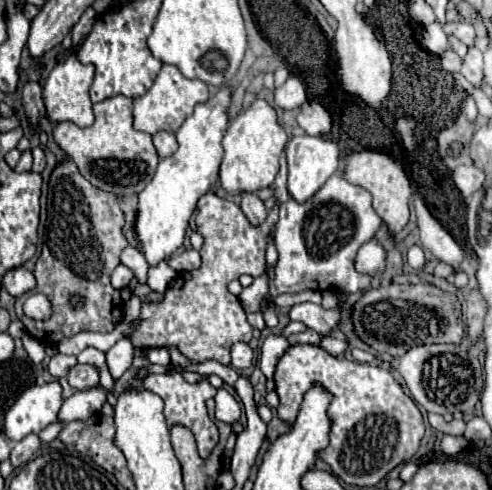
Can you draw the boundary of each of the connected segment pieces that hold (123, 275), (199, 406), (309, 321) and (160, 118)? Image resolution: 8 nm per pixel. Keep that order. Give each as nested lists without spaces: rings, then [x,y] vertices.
[[[118,265],[114,271],[112,271],[112,285],[116,287],[116,289],[124,289],[128,283],[130,283],[130,279],[134,277],[134,273],[126,267],[126,265]]]
[[[176,371],[176,373],[164,373],[164,375],[156,375],[156,373],[150,373],[146,379],[144,379],[144,389],[148,391],[154,391],[156,395],[162,397],[164,401],[164,415],[166,415],[166,421],[168,421],[168,427],[172,425],[184,425],[188,427],[194,437],[196,437],[196,443],[198,443],[198,453],[202,459],[206,459],[212,449],[216,447],[218,443],[218,429],[214,425],[214,421],[208,417],[208,411],[206,411],[206,399],[214,397],[216,395],[216,389],[208,383],[208,379],[202,379],[200,383],[192,385],[188,381],[184,381],[182,373]]]
[[[298,303],[290,309],[290,319],[292,321],[302,321],[308,329],[314,329],[318,335],[328,335],[330,329],[338,327],[340,313],[336,309],[324,309],[322,305],[316,303]]]
[[[162,65],[162,71],[154,79],[154,85],[140,97],[134,97],[134,127],[138,131],[156,135],[158,131],[172,131],[176,133],[184,119],[194,111],[194,105],[208,99],[208,85],[200,79],[186,79],[178,67]]]

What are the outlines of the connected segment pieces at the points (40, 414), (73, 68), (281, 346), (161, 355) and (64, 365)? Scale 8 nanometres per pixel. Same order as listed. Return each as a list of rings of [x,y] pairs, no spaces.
[[[60,383],[34,385],[26,389],[18,401],[6,411],[2,433],[12,441],[20,441],[30,433],[38,433],[58,419],[62,405]]]
[[[68,55],[62,63],[58,63],[46,83],[44,83],[44,105],[48,111],[48,119],[54,123],[60,121],[72,121],[78,127],[90,127],[94,123],[94,111],[92,111],[92,101],[88,95],[88,89],[94,79],[94,67],[92,65],[82,65],[76,55]]]
[[[271,334],[264,340],[262,349],[260,349],[260,361],[258,361],[258,365],[262,369],[262,373],[266,375],[266,379],[274,377],[276,363],[286,353],[288,347],[290,345],[288,345],[284,335]]]
[[[150,349],[146,351],[146,357],[150,363],[158,363],[158,365],[164,365],[168,367],[170,365],[170,355],[166,349]]]
[[[58,353],[50,359],[50,365],[48,365],[48,371],[52,377],[60,379],[60,377],[66,377],[68,371],[76,365],[76,357],[74,355],[64,355],[64,353]]]

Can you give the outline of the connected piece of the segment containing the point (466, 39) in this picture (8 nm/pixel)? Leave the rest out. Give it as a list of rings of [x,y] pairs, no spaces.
[[[447,22],[443,26],[444,31],[447,34],[453,34],[462,42],[464,42],[468,47],[474,43],[475,40],[475,30],[472,25],[462,23],[462,22]]]

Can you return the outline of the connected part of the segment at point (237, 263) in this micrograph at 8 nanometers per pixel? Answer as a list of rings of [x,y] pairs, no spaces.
[[[206,193],[198,201],[196,213],[196,231],[204,237],[204,245],[200,249],[202,267],[190,271],[190,279],[184,277],[180,289],[170,287],[164,293],[164,301],[158,305],[146,303],[144,299],[150,289],[140,289],[140,285],[136,285],[134,293],[142,299],[142,319],[138,317],[136,331],[130,335],[132,343],[144,349],[176,345],[188,359],[196,363],[216,359],[222,365],[228,365],[230,347],[238,341],[248,343],[252,339],[252,325],[246,321],[246,313],[238,297],[228,291],[228,283],[244,273],[252,277],[262,275],[266,265],[266,237],[276,221],[278,205],[268,211],[266,223],[262,223],[262,227],[250,227],[250,221],[244,217],[242,209],[236,203],[214,193]]]

